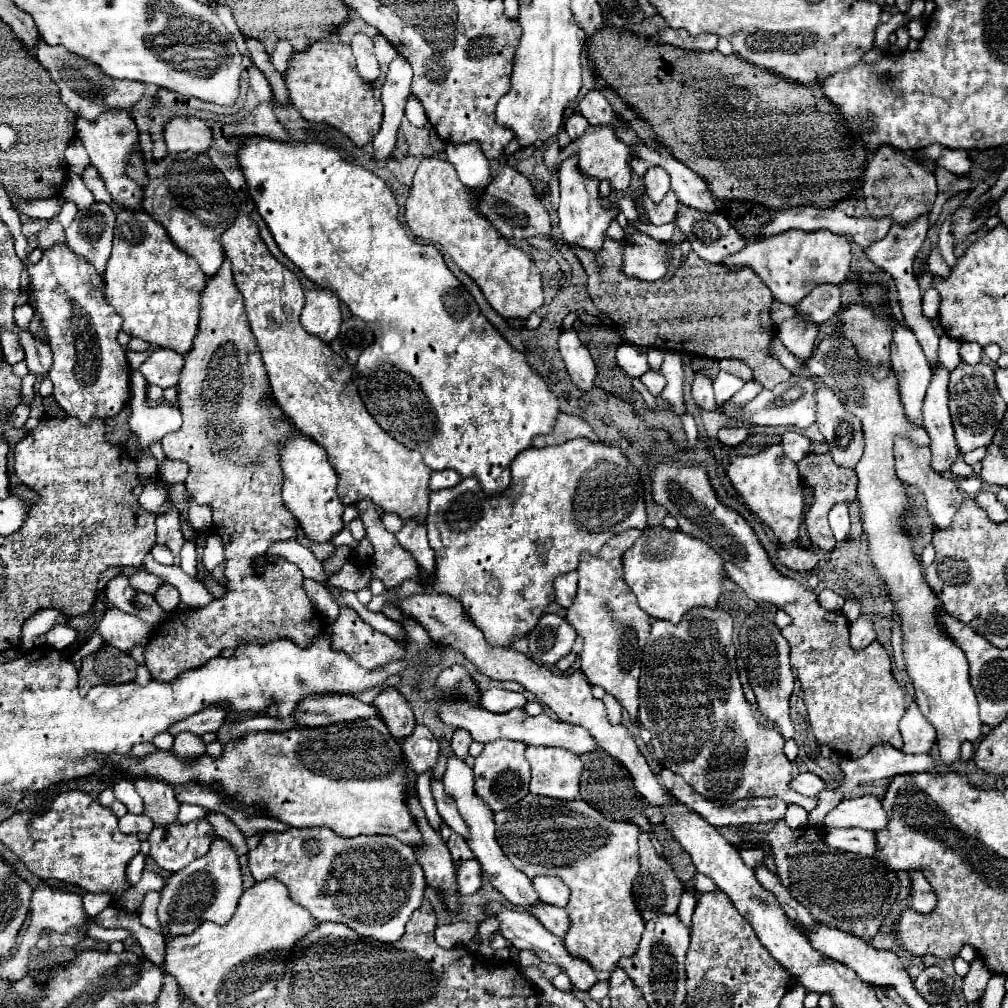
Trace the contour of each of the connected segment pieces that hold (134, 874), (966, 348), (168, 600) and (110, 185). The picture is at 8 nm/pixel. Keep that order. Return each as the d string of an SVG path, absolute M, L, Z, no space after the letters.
M138 853L126 867L126 879L128 881L138 881L142 877L142 869L144 869L144 855Z
M962 343L962 347L960 347L960 355L964 357L964 361L966 361L966 363L976 365L976 363L980 363L982 347L980 347L980 345L976 345L976 343Z
M170 583L160 585L160 589L156 591L154 599L156 599L156 603L158 603L158 605L160 605L160 607L162 607L166 613L174 611L174 609L176 609L176 605L180 603L180 595L178 595L176 587L172 587Z
M106 111L96 119L96 123L90 123L86 119L78 119L76 121L76 133L78 133L78 139L84 143L88 157L90 157L92 165L98 169L108 193L114 199L114 203L118 207L128 209L128 211L138 211L144 191L134 179L130 179L126 175L130 155L140 149L138 129L136 129L134 119L130 117L130 113L128 111Z

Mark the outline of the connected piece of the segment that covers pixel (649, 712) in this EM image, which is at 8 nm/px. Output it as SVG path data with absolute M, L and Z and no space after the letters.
M720 607L692 609L678 625L670 621L654 621L652 633L644 647L642 675L640 675L640 711L638 721L652 733L654 757L670 771L686 779L686 783L702 797L722 805L734 803L742 797L776 795L786 803L798 803L806 811L816 805L816 799L806 799L794 793L788 783L790 761L782 747L784 737L776 729L762 727L744 699L742 685L736 671L736 649L732 643L732 617Z

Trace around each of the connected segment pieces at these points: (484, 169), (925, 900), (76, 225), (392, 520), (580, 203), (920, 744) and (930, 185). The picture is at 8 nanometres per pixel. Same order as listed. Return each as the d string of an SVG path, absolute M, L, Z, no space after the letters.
M460 143L460 145L446 145L446 161L450 161L460 181L466 187L486 187L492 181L492 167L486 159L484 151L480 151L480 143Z
M910 871L910 893L908 903L916 911L932 911L936 907L936 895L932 893L930 883L920 871Z
M92 203L88 211L78 211L66 229L66 243L72 251L90 261L98 273L104 273L112 249L116 213L108 203Z
M382 513L382 523L390 533L396 533L396 531L400 531L400 527L404 527L404 519L400 519L398 515L392 515L392 513Z
M568 155L568 159L564 159L558 167L558 177L560 177L560 205L558 205L558 219L560 219L560 231L562 231L562 237L566 243L572 243L572 245L580 245L580 247L586 247L586 249L592 249L592 251L598 251L604 243L604 235L606 235L606 227L608 223L616 217L618 209L626 213L628 219L636 219L640 221L638 227L644 227L644 233L648 233L650 237L656 237L658 241L668 241L672 239L672 233L674 233L674 227L676 223L668 223L668 225L662 225L662 227L656 227L656 225L646 225L642 223L638 211L636 211L636 205L630 201L630 199L620 199L618 203L614 203L610 209L604 209L598 205L598 181L596 179L588 179L588 175L584 175L576 163L576 155Z
M910 703L906 709L900 721L900 733L904 739L904 753L928 753L936 741L934 727L926 721L924 715L920 715L916 703Z
M888 145L868 153L868 169L864 177L864 197L870 217L890 215L896 223L906 223L922 213L930 213L936 197L934 175L922 163L916 163L904 151L890 149Z

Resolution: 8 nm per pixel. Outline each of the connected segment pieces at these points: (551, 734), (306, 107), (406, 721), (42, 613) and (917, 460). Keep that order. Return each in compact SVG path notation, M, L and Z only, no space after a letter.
M446 701L444 705L440 705L440 717L444 723L454 725L454 727L464 727L466 731L470 731L474 741L480 743L488 743L494 739L512 739L512 741L522 741L526 745L552 745L552 747L564 747L576 755L584 755L590 751L596 751L600 747L596 747L596 741L592 739L592 735L588 735L588 731L584 731L578 725L570 725L570 723L562 723L562 721L554 721L550 719L546 713L540 713L536 717L530 717L526 711L522 709L512 709L508 713L490 713L484 711L478 705L466 703L466 701Z
M314 41L306 51L294 51L284 81L292 105L308 121L328 123L348 135L358 147L372 143L382 123L382 103L374 95L374 85L360 79L350 45L342 41Z
M394 687L384 689L382 693L376 695L374 705L378 707L384 723L388 725L392 737L394 737L398 743L412 733L416 721L414 721L410 703L404 699L404 695L402 695L400 691L396 691Z
M56 609L34 611L34 615L22 623L22 635L18 643L20 651L30 651L34 647L34 637L44 635L44 631L50 631L54 623L68 623L68 617Z
M896 439L894 457L896 457L896 473L898 473L898 477L906 485L912 485L912 487L920 489L920 493L924 495L926 509L928 509L928 515L930 515L932 523L938 529L948 529L952 525L952 519L954 519L956 511L960 509L960 503L964 501L964 495L960 493L956 483L952 479L932 471L932 467L930 467L930 449L928 447L916 447L908 439Z

